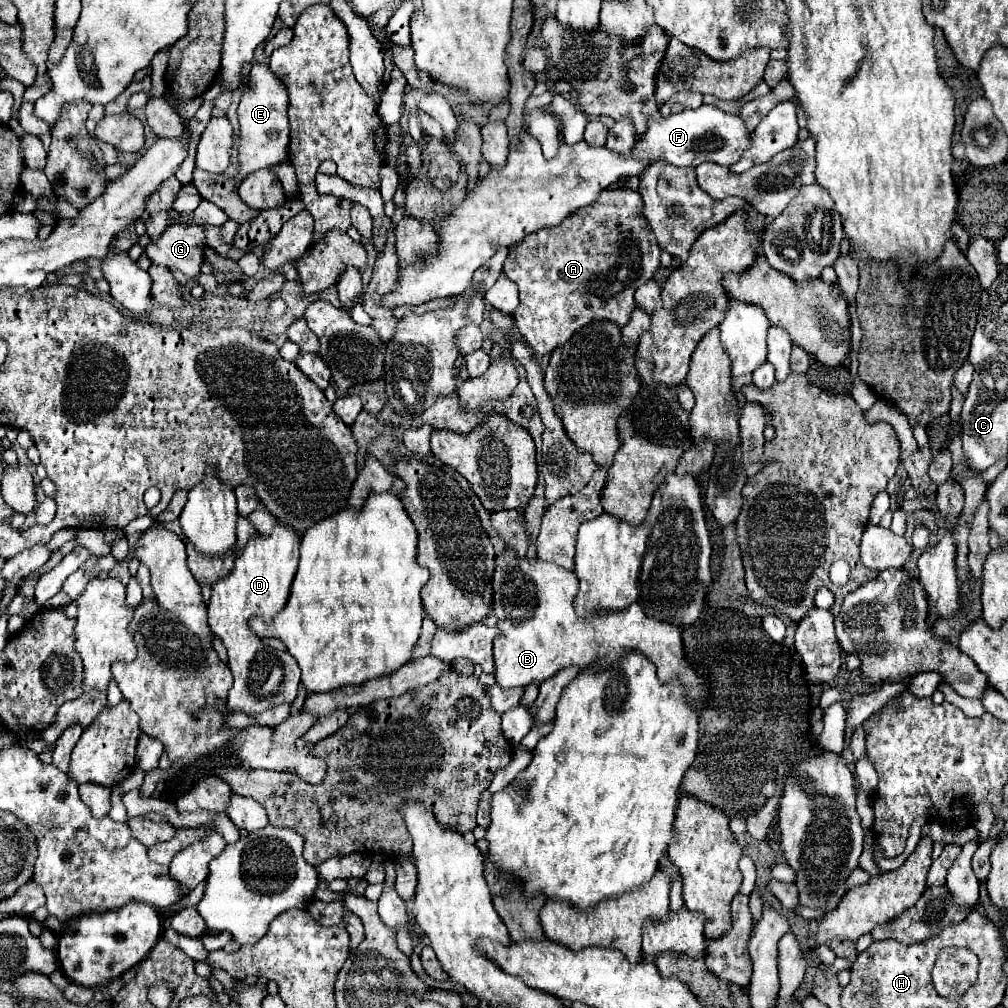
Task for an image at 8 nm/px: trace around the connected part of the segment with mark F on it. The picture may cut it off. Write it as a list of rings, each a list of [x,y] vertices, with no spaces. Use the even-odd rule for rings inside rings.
[[[701,106],[697,110],[683,110],[661,120],[651,120],[643,140],[627,158],[615,156],[607,152],[607,148],[587,146],[587,142],[581,140],[573,146],[563,144],[551,160],[545,160],[539,142],[521,132],[521,150],[511,150],[507,164],[491,170],[487,178],[479,178],[479,188],[467,194],[453,214],[443,218],[437,256],[421,264],[399,268],[399,286],[393,294],[383,298],[383,304],[387,308],[403,304],[417,306],[435,298],[463,294],[471,284],[473,272],[499,248],[509,248],[531,232],[559,224],[577,208],[593,204],[601,190],[609,188],[619,178],[639,176],[647,164],[661,156],[675,166],[697,166],[701,162],[731,166],[749,146],[751,132],[745,120],[717,106]]]

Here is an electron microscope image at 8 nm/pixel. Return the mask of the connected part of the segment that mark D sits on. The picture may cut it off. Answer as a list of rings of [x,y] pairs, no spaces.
[[[277,524],[271,536],[255,536],[247,542],[243,554],[235,560],[229,576],[221,578],[211,588],[209,628],[219,636],[229,654],[229,668],[235,678],[229,690],[227,708],[233,712],[261,714],[279,704],[291,704],[299,690],[299,666],[289,654],[269,654],[255,632],[249,628],[253,616],[273,618],[287,604],[291,582],[297,572],[299,536],[295,530]]]

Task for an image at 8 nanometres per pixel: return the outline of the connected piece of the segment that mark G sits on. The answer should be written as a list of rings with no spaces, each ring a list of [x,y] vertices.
[[[173,224],[157,242],[149,242],[145,254],[153,260],[153,264],[179,270],[187,278],[197,280],[203,264],[203,246],[205,234],[201,226]]]

